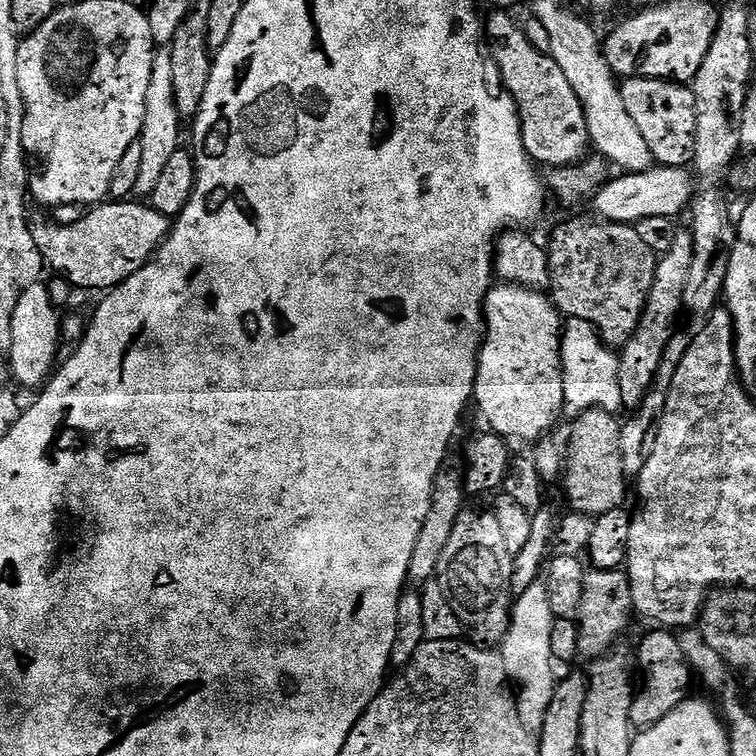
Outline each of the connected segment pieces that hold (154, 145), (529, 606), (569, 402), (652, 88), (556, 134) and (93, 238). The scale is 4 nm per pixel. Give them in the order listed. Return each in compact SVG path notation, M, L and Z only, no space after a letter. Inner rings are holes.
M167 50L157 51L154 66L150 70L150 87L146 89L146 118L142 122L140 139L142 162L138 173L138 182L134 186L137 197L151 197L154 185L158 183L163 168L174 153L181 151L180 127L182 121L178 106L174 106L173 67L170 66L170 54Z
M537 582L526 590L526 594L515 597L508 632L504 635L502 655L504 658L504 671L507 679L516 688L514 701L518 714L522 718L522 726L530 733L539 733L542 722L546 718L546 706L550 706L550 698L554 687L552 668L554 661L550 650L550 634L554 617L550 610L548 595L543 583Z
M567 319L561 329L560 367L563 370L563 410L565 419L573 420L590 408L600 408L613 414L623 407L618 386L619 355L600 342L591 325L581 319Z
M648 77L625 79L620 84L622 102L630 110L646 146L650 146L653 161L665 168L684 168L694 158L694 130L696 129L696 103L691 87L671 80L651 80Z
M492 10L486 16L486 40L492 43L492 60L500 71L499 83L504 83L503 91L514 98L516 109L520 115L520 129L522 130L522 142L528 151L528 159L537 165L545 164L548 170L568 168L571 164L578 164L585 159L590 152L588 127L586 126L586 114L582 110L582 102L574 94L570 82L566 82L566 74L558 67L558 62L547 52L534 50L530 42L522 34L520 24L512 21L507 11Z
M101 202L73 224L32 224L34 242L45 265L55 275L66 278L73 289L117 288L122 281L138 274L168 238L169 217L158 214L147 203Z

